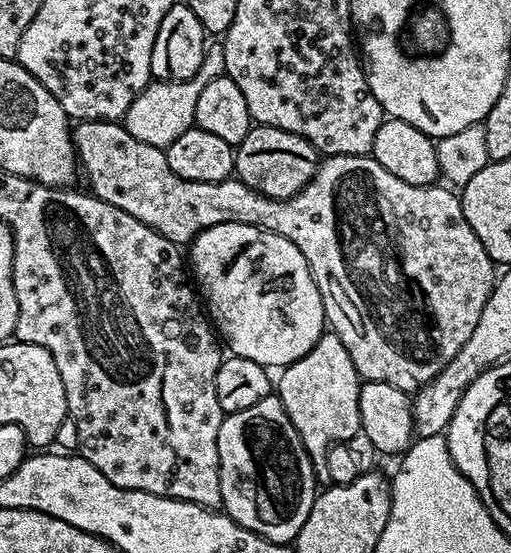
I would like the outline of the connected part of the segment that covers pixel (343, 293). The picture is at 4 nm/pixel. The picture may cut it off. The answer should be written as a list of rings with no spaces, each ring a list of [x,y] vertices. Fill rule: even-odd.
[[[81,120],[72,127],[72,132],[73,148],[77,151],[80,173],[89,181],[88,189],[94,196],[107,204],[115,204],[115,208],[123,208],[123,212],[127,212],[127,216],[135,216],[135,220],[143,220],[143,224],[155,228],[155,232],[159,232],[167,240],[178,244],[189,244],[199,232],[203,232],[215,224],[227,224],[228,222],[251,224],[258,226],[261,230],[270,230],[291,240],[291,244],[295,244],[295,248],[299,248],[299,252],[303,252],[303,256],[311,268],[311,276],[315,280],[323,300],[328,329],[337,334],[339,340],[343,340],[343,348],[347,348],[347,356],[351,356],[351,364],[355,364],[358,376],[364,381],[391,384],[406,392],[420,390],[432,378],[439,376],[439,372],[443,372],[443,368],[447,368],[447,364],[451,364],[451,360],[455,360],[455,352],[459,352],[459,348],[463,348],[463,344],[467,344],[467,340],[471,340],[471,332],[475,332],[475,324],[479,324],[479,316],[483,316],[483,304],[487,304],[493,291],[495,264],[487,256],[487,248],[483,248],[483,244],[479,240],[479,236],[475,236],[471,224],[467,224],[467,216],[463,216],[460,197],[454,191],[452,194],[449,191],[452,189],[448,185],[407,184],[407,180],[399,180],[399,176],[387,172],[387,168],[383,168],[383,164],[379,164],[371,156],[330,154],[318,165],[317,171],[311,176],[309,183],[297,194],[285,199],[269,198],[267,195],[252,190],[247,184],[238,181],[233,176],[224,178],[221,182],[183,180],[183,176],[175,176],[175,172],[171,172],[171,164],[167,164],[164,149],[160,146],[143,144],[143,140],[135,140],[135,136],[131,136],[131,132],[127,132],[120,121],[86,122]]]

